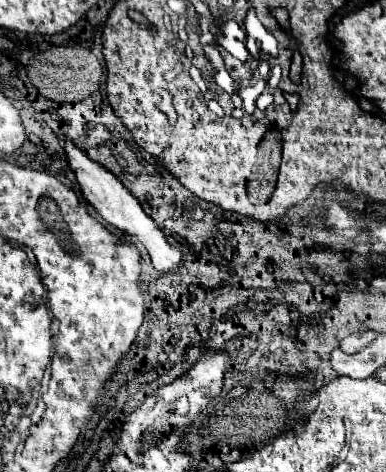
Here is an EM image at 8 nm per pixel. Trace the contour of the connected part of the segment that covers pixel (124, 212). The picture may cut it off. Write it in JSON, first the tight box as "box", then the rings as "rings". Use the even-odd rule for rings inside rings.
{"box":[63,140,183,274],"rings":[[[65,140],[63,150],[65,150],[65,154],[67,154],[69,168],[75,172],[75,178],[77,178],[77,182],[79,182],[79,186],[81,186],[83,198],[95,208],[95,212],[97,212],[107,224],[115,226],[117,230],[127,232],[129,236],[135,236],[135,238],[149,250],[151,260],[153,260],[153,266],[155,266],[157,272],[161,272],[161,274],[177,272],[179,266],[183,264],[183,254],[167,242],[165,234],[163,234],[163,232],[157,228],[157,224],[145,214],[145,210],[141,208],[141,204],[137,202],[137,198],[121,184],[121,180],[119,180],[115,174],[111,174],[109,170],[105,170],[99,162],[87,158],[79,148],[73,146],[71,140]]]}

